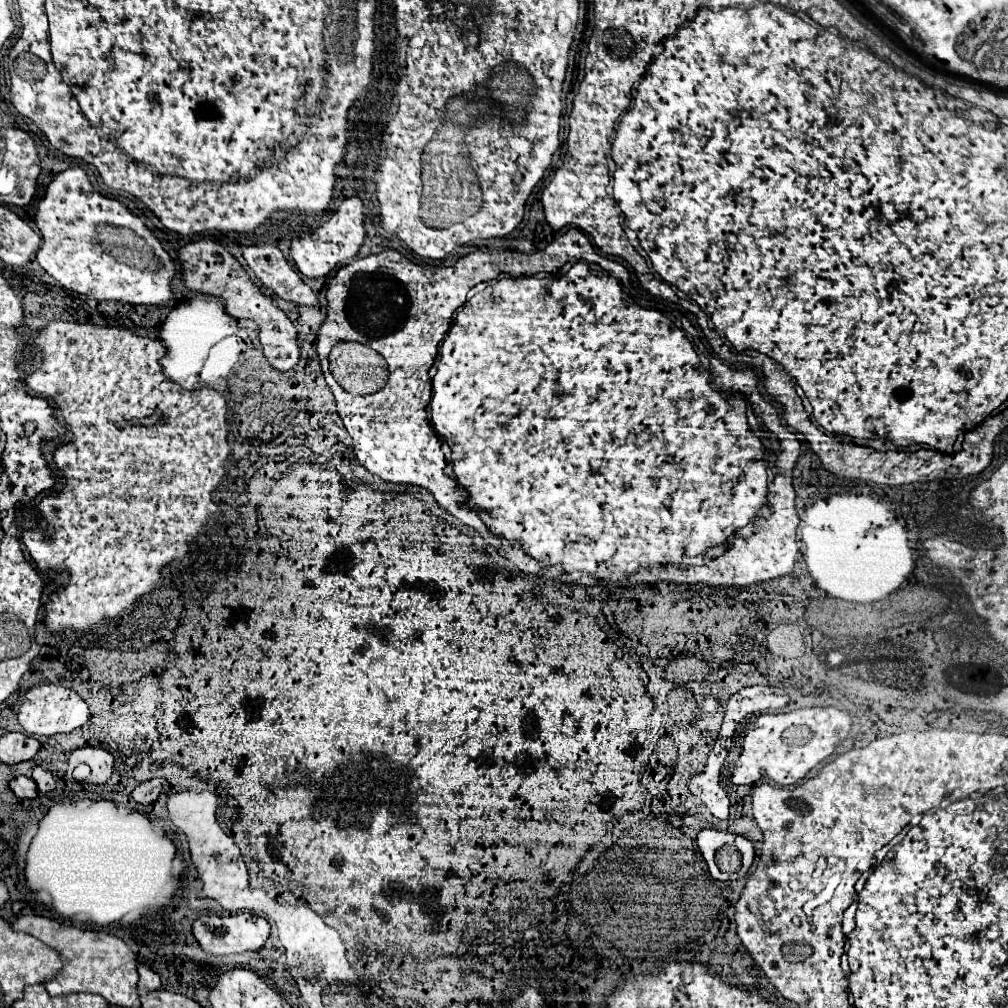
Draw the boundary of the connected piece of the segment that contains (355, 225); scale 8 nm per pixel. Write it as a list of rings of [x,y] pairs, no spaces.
[[[349,197],[337,207],[337,211],[333,213],[333,217],[327,223],[323,223],[321,227],[317,227],[311,233],[305,233],[299,239],[293,239],[291,241],[291,259],[293,259],[295,267],[299,269],[299,273],[305,277],[311,277],[311,279],[319,279],[319,277],[329,275],[339,263],[353,261],[365,239],[363,221],[365,221],[365,215],[363,215],[361,199]]]

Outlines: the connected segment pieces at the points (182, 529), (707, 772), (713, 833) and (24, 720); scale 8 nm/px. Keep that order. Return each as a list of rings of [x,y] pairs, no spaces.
[[[51,321],[49,327],[39,331],[39,335],[33,339],[35,345],[43,351],[43,365],[39,371],[27,375],[25,383],[29,389],[39,393],[39,397],[53,401],[57,411],[61,411],[61,417],[65,419],[67,427],[73,433],[73,441],[61,445],[55,451],[55,465],[63,473],[63,489],[61,493],[51,493],[43,499],[43,503],[37,507],[41,517],[45,517],[45,529],[37,529],[37,509],[25,511],[25,523],[21,541],[25,545],[31,559],[37,563],[41,571],[69,571],[69,587],[61,593],[55,593],[57,599],[49,601],[47,613],[45,613],[45,625],[53,633],[61,633],[65,629],[85,631],[95,625],[105,625],[107,621],[115,619],[125,609],[131,609],[135,605],[135,599],[139,599],[145,593],[151,593],[155,587],[159,587],[161,579],[161,567],[171,563],[173,559],[181,559],[187,549],[189,541],[197,537],[197,531],[203,527],[207,517],[221,515],[219,507],[211,501],[213,489],[219,485],[225,473],[225,463],[231,453],[231,447],[227,443],[227,401],[217,391],[211,391],[207,387],[199,391],[185,391],[181,385],[175,385],[169,381],[159,365],[159,359],[165,355],[165,347],[157,339],[145,339],[137,337],[131,329],[125,327],[99,327],[93,323],[67,323],[67,321]]]
[[[717,741],[715,745],[717,747],[711,749],[703,771],[697,773],[689,781],[689,791],[705,803],[705,807],[713,813],[713,816],[720,820],[727,820],[729,818],[730,800],[727,793],[723,791],[721,783],[719,783],[719,769],[727,757],[727,749],[725,749],[723,741]]]
[[[701,829],[697,833],[697,847],[711,871],[711,877],[719,881],[745,877],[755,857],[753,843],[747,837],[717,829]]]
[[[53,683],[31,687],[17,713],[17,721],[21,723],[21,727],[29,735],[41,735],[41,737],[51,737],[57,733],[71,733],[73,729],[83,727],[87,719],[89,719],[89,709],[85,701],[73,689],[53,685]]]

